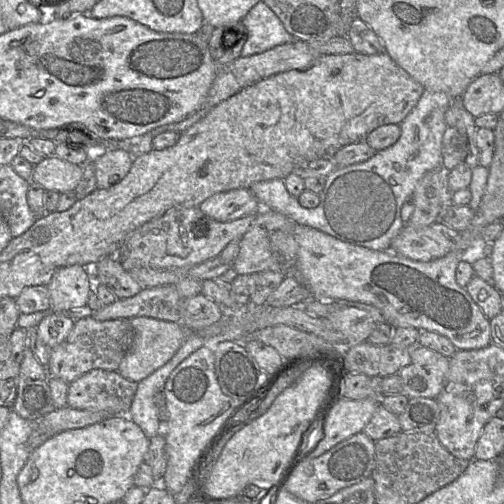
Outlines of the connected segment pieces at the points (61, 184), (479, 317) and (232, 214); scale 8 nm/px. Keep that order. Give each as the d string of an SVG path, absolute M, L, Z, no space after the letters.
M53 154L34 165L30 182L40 184L46 191L74 192L83 171L82 165L70 163Z
M298 223L294 227L294 238L299 246L296 268L302 276L305 285L309 288L313 298L323 299L325 301L347 300L351 302L362 302L365 304L372 305L381 312L383 320L389 323L393 328L414 327L420 331L428 330L437 332L443 336L446 336L453 343L457 350L481 349L488 346L491 343L489 319L483 314L480 307L473 301L465 287L460 286L456 282L455 274L457 265L463 257L467 256L465 255L464 251L452 251L443 257L427 262L416 261L404 257L391 250L372 250L363 246L354 245L352 243L338 239L318 229Z
M250 188L216 193L203 201L199 208L206 216L219 222L257 214L262 209Z

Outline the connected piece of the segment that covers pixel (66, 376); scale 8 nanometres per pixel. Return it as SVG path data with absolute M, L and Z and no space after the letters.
M90 316L76 320L67 338L51 349L47 366L50 377L72 383L81 375L94 369L117 371L122 359L130 350L133 340L134 329L130 319L97 321Z

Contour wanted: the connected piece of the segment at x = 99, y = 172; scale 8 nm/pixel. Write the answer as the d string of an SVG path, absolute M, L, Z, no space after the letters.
M108 149L91 161L95 168L97 189L108 189L120 182L129 172L134 156L124 149Z

